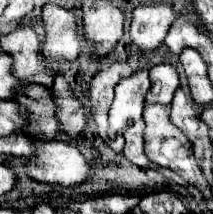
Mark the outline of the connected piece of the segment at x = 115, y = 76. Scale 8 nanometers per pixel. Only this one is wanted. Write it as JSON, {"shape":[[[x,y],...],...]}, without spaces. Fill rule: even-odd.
{"shape":[[[103,60],[99,62],[99,72],[93,76],[91,84],[89,84],[89,102],[91,102],[91,114],[97,122],[97,136],[103,138],[103,142],[113,148],[116,153],[122,153],[125,139],[109,140],[107,134],[107,112],[111,108],[111,100],[113,100],[113,90],[115,86],[133,74],[133,68],[129,62],[115,62],[111,64],[111,60]]]}

